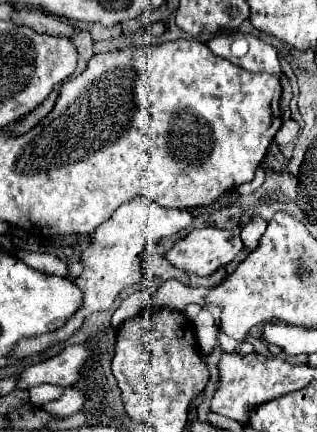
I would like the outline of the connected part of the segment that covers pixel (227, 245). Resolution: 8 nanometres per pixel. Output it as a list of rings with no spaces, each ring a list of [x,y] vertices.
[[[237,225],[233,229],[215,229],[215,227],[203,227],[203,229],[193,229],[191,233],[187,233],[183,239],[179,239],[167,253],[165,259],[185,271],[185,273],[195,273],[195,275],[211,275],[215,273],[219,267],[225,267],[243,247],[241,243],[242,227]]]

